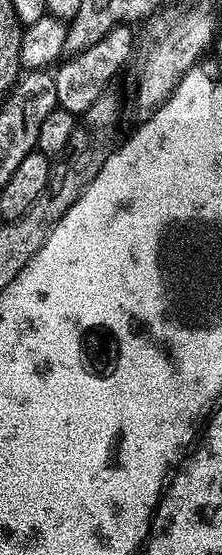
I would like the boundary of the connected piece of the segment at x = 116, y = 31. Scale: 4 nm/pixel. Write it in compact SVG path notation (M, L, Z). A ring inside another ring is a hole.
M117 24L112 30L108 30L98 42L88 45L83 52L73 53L57 65L53 77L56 82L56 98L59 108L81 114L107 95L106 87L113 82L114 75L125 64L127 67L131 63L132 49L136 44L136 32L132 29L130 24Z

